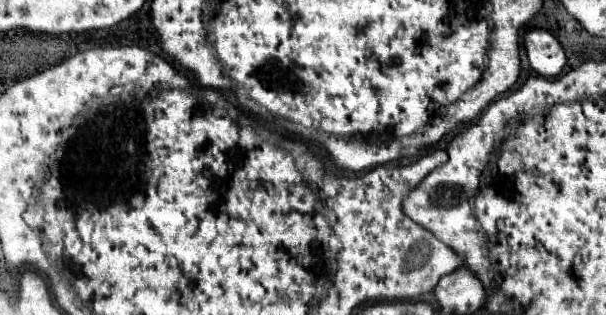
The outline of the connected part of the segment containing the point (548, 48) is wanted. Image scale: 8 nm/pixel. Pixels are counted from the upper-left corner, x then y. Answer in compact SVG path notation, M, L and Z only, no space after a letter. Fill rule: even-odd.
M544 29L528 31L524 37L524 45L526 45L528 61L538 75L550 79L562 73L566 65L566 55L560 43L548 31Z

